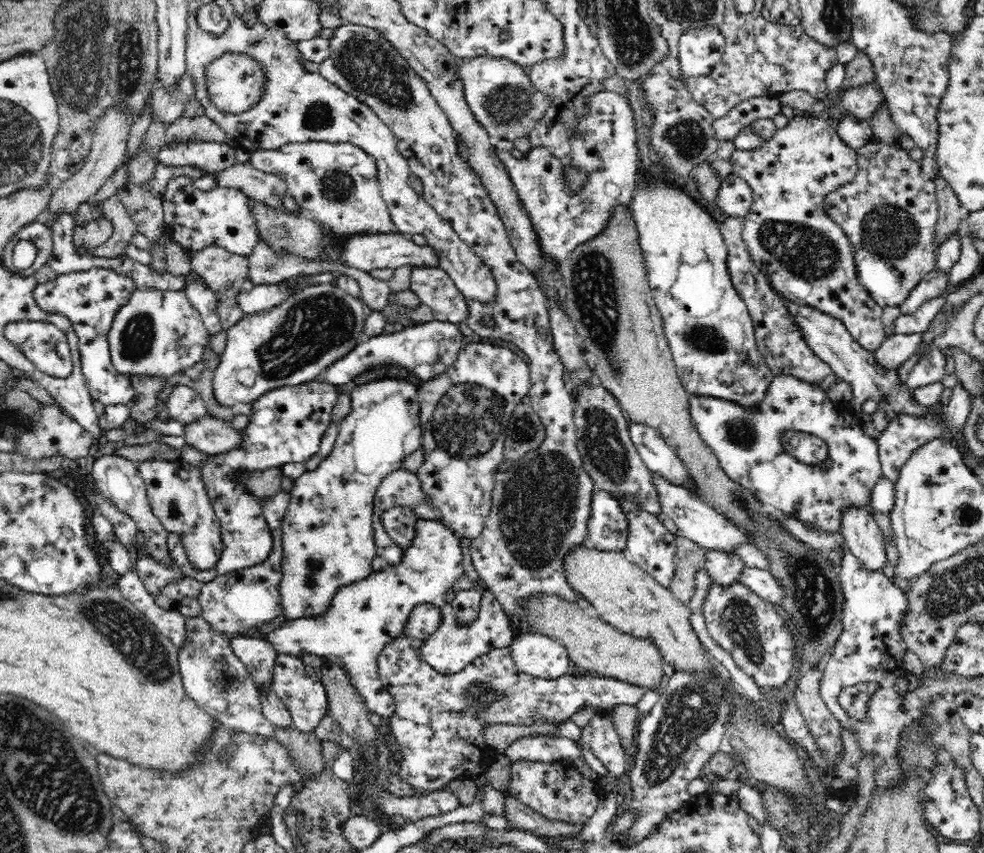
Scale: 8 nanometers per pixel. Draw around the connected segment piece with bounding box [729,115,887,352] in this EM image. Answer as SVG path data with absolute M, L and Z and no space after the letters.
M811 115L807 118L802 116L790 120L785 128L778 129L774 136L771 136L762 146L754 148L754 150L736 149L729 160L732 163L732 172L742 177L742 180L750 185L753 192L752 206L750 206L746 216L743 216L742 240L746 243L746 248L748 253L750 253L750 257L752 257L752 261L766 275L767 280L770 281L771 288L778 292L783 300L792 301L796 305L810 305L814 309L818 309L824 314L842 321L842 324L846 325L848 332L862 348L874 352L879 346L882 346L882 342L887 338L885 335L885 324L881 319L883 308L876 304L876 301L868 294L868 291L859 283L855 266L854 246L850 244L846 233L840 229L840 225L830 220L830 215L824 209L824 198L829 192L846 186L847 183L854 180L855 174L858 172L856 151L838 136L837 128L834 128L828 120L821 120L816 115Z

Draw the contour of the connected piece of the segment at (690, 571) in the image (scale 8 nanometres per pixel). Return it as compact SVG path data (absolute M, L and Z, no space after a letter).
M678 534L675 536L675 546L677 547L675 556L677 570L669 589L676 599L688 604L696 590L696 584L694 583L696 570L704 568L706 552L710 550L706 550L696 542Z

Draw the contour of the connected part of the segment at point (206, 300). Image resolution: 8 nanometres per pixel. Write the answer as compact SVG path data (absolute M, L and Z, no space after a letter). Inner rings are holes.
M190 273L185 276L184 291L190 305L200 313L202 322L211 336L218 334L223 329L223 326L218 317L218 298L216 293L210 287L206 287L204 283L194 279Z

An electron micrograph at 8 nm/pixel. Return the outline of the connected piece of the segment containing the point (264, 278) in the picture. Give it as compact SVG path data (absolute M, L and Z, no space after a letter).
M261 239L246 258L250 264L248 279L255 286L276 284L298 274L322 274L330 268L320 261L308 261L293 254L278 254Z

